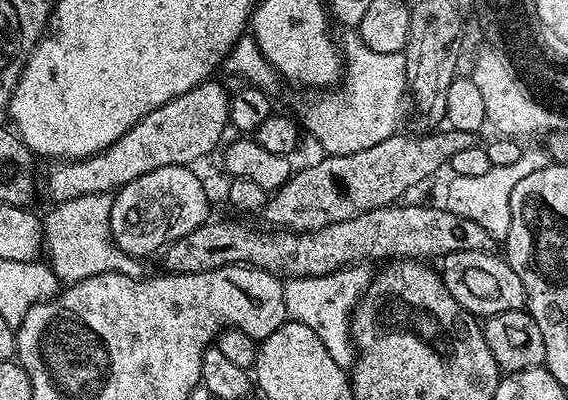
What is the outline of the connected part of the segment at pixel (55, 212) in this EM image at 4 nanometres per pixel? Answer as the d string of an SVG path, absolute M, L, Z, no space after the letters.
M112 193L90 194L56 203L47 214L44 213L41 221L45 252L60 283L74 284L103 274L121 274L130 278L146 275L146 265L140 259L121 252L110 239L113 202Z

